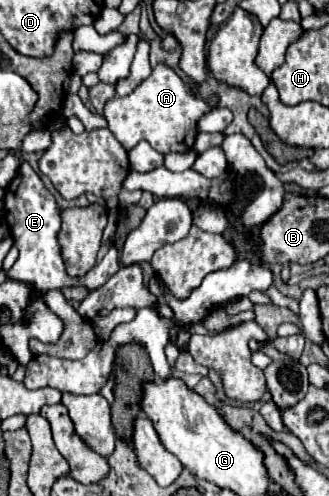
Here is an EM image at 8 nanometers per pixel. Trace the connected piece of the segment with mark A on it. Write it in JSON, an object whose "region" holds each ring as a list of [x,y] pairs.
{"region":[[[158,63],[152,69],[150,77],[144,79],[130,95],[106,101],[104,117],[108,121],[108,129],[126,151],[136,147],[140,141],[148,141],[162,155],[186,153],[192,151],[194,139],[198,135],[198,119],[214,111],[218,107],[218,101],[218,95],[210,95],[208,99],[198,97],[172,67]]]}

